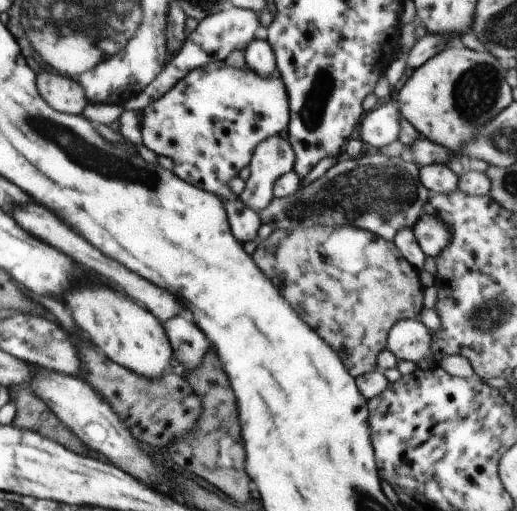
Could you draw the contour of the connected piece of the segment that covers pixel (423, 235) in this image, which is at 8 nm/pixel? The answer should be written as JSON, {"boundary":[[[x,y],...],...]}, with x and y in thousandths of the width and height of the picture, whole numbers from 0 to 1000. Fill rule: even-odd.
{"boundary":[[[818,419],[803,436],[799,454],[824,501],[843,503],[872,474],[868,442],[834,419]]]}

